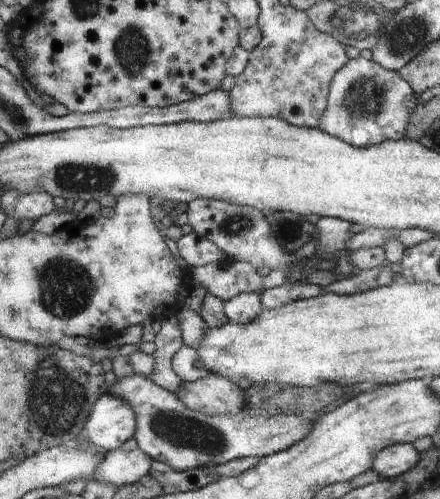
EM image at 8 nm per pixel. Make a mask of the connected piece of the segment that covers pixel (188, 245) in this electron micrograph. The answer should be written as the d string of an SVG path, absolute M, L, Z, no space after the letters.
M194 231L188 235L183 235L177 245L182 259L192 268L218 262L225 256L218 245L204 239L203 236L199 236Z

